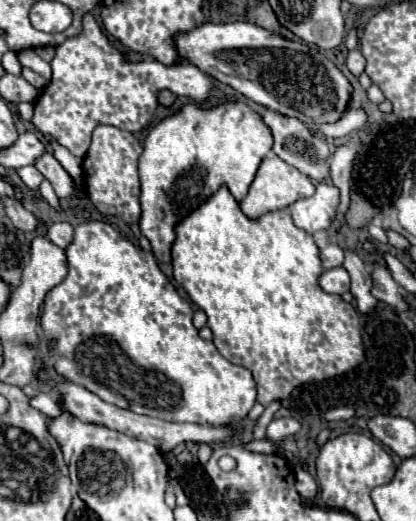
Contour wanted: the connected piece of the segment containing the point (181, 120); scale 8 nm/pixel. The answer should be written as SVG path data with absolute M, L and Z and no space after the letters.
M226 99L216 107L202 107L196 103L186 103L174 115L162 119L146 137L144 153L140 155L138 169L140 169L140 183L142 183L142 217L140 229L148 237L152 245L152 253L156 261L170 263L170 245L174 241L174 225L190 211L194 211L204 199L208 199L222 183L228 185L230 193L240 201L256 175L258 165L272 149L272 131L260 119L248 103L238 99Z

